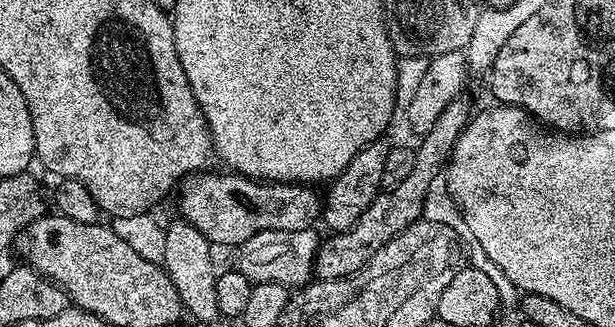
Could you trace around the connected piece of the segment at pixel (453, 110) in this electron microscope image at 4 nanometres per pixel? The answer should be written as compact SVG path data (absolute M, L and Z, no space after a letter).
M460 98L449 102L445 110L441 112L441 118L437 118L437 123L418 141L413 158L413 170L400 182L396 188L388 188L380 191L377 198L357 218L357 222L349 230L336 232L328 235L320 243L315 255L314 275L321 280L340 280L346 276L352 276L354 272L360 272L397 234L401 234L410 226L416 224L424 215L423 207L427 204L427 195L431 192L431 187L435 184L435 179L440 179L445 165L450 161L451 151L455 148L455 143L459 135L467 128L467 123L473 115L473 107L467 98Z

